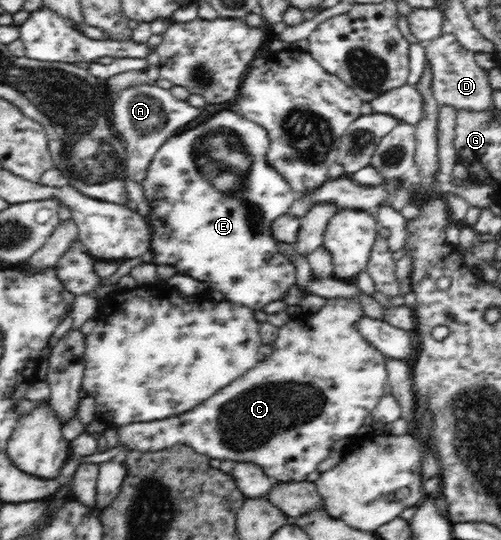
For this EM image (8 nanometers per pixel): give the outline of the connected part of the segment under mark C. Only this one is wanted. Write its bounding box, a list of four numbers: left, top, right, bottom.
[117,297,388,482]

